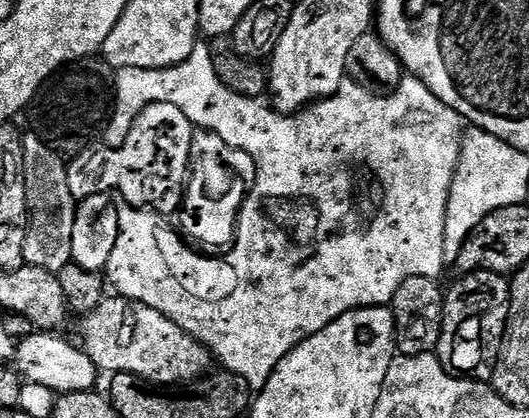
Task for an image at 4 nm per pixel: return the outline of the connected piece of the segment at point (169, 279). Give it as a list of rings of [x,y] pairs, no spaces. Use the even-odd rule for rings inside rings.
[[[200,41],[195,44],[195,48],[193,49],[193,53],[189,58],[187,58],[183,62],[179,62],[177,65],[173,67],[164,67],[161,70],[157,71],[146,71],[145,69],[137,69],[136,66],[125,66],[118,68],[116,72],[116,106],[115,110],[112,112],[112,116],[109,118],[107,126],[104,128],[103,131],[103,141],[106,146],[109,146],[113,149],[120,148],[122,143],[125,142],[129,133],[131,131],[131,127],[133,127],[133,123],[137,119],[137,114],[139,110],[141,110],[142,106],[147,104],[151,104],[153,101],[159,102],[169,102],[173,103],[173,105],[177,105],[184,110],[185,116],[188,117],[189,121],[192,123],[195,129],[198,129],[200,132],[206,133],[208,135],[216,135],[219,138],[223,138],[225,141],[225,145],[231,146],[233,149],[237,150],[240,153],[241,157],[244,157],[245,161],[248,161],[249,165],[252,168],[252,180],[248,182],[246,186],[246,195],[244,197],[244,203],[238,206],[236,211],[231,211],[230,207],[227,208],[227,215],[223,215],[223,219],[227,219],[227,231],[219,231],[219,223],[215,223],[215,231],[211,232],[211,240],[199,241],[194,240],[193,247],[196,251],[190,251],[189,248],[186,247],[185,244],[179,240],[180,232],[178,230],[171,231],[168,235],[134,235],[131,232],[131,219],[130,215],[127,213],[121,214],[121,229],[119,230],[119,236],[117,237],[117,245],[113,247],[113,257],[109,257],[109,261],[107,262],[105,268],[105,275],[106,278],[109,280],[110,286],[111,283],[113,286],[116,287],[118,294],[125,299],[135,299],[138,303],[144,303],[145,305],[149,305],[153,309],[157,309],[161,314],[165,317],[169,317],[173,320],[174,323],[177,325],[181,325],[181,329],[185,329],[188,333],[194,336],[195,339],[199,339],[202,343],[206,344],[206,346],[211,349],[212,354],[221,362],[222,366],[226,368],[228,371],[234,371],[236,375],[240,375],[241,377],[245,377],[245,381],[251,388],[253,389],[261,389],[262,387],[267,384],[269,381],[269,377],[272,373],[275,372],[277,369],[277,365],[287,354],[289,354],[294,347],[297,346],[299,343],[304,343],[306,339],[309,337],[313,337],[317,333],[321,333],[321,329],[325,329],[330,325],[333,321],[337,321],[337,317],[341,317],[345,313],[349,313],[350,311],[356,311],[358,307],[381,307],[387,304],[390,304],[392,300],[395,298],[395,294],[397,293],[397,289],[401,289],[401,285],[408,279],[409,277],[413,277],[414,275],[420,275],[421,277],[429,277],[433,280],[438,280],[440,278],[439,274],[443,271],[443,266],[448,266],[449,263],[449,256],[447,254],[447,250],[445,249],[445,223],[447,221],[447,206],[449,205],[449,199],[451,197],[451,186],[455,181],[455,171],[459,168],[459,158],[461,157],[461,153],[463,152],[463,141],[465,138],[465,120],[462,115],[459,114],[455,108],[450,107],[445,103],[445,101],[441,100],[423,83],[423,80],[418,77],[404,77],[398,87],[394,88],[390,93],[381,93],[385,95],[374,95],[373,92],[370,91],[367,87],[362,87],[359,83],[351,83],[351,81],[344,82],[343,86],[340,88],[335,95],[331,95],[325,99],[320,99],[318,102],[311,103],[306,109],[299,111],[296,114],[283,114],[282,112],[275,109],[274,106],[266,98],[263,97],[252,97],[249,95],[241,95],[238,91],[232,90],[231,87],[224,81],[222,74],[218,73],[217,67],[215,65],[215,59],[211,56],[211,51],[205,45],[206,42]],[[339,139],[355,139],[357,141],[357,145],[355,145],[355,149],[357,149],[357,159],[351,163],[347,163],[347,159],[339,159]],[[379,167],[393,167],[393,179],[386,179],[385,176],[379,175]],[[231,227],[238,228],[239,234],[235,234],[235,231],[231,231]]]

